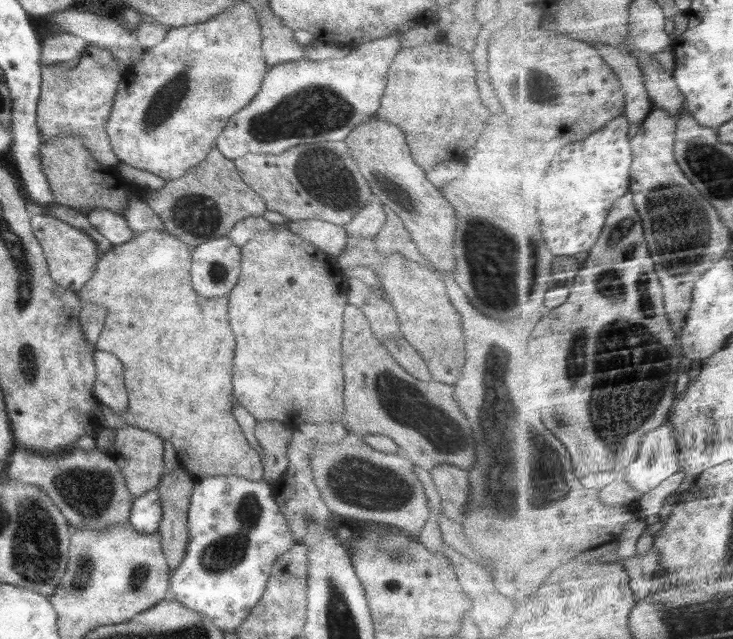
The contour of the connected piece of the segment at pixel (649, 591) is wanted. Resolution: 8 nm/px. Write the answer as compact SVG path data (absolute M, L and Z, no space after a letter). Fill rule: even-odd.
M644 532L637 541L637 554L628 560L628 568L632 570L631 587L635 590L638 601L653 596L661 591L666 570L662 567L661 552L655 548L656 534Z

